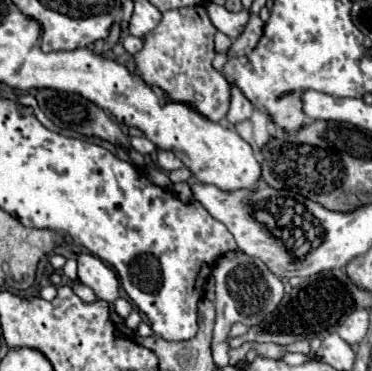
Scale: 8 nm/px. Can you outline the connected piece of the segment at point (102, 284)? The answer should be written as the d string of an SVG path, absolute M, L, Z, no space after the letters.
M83 253L77 257L77 263L79 263L79 281L91 287L97 299L113 303L119 297L117 275L99 257Z

